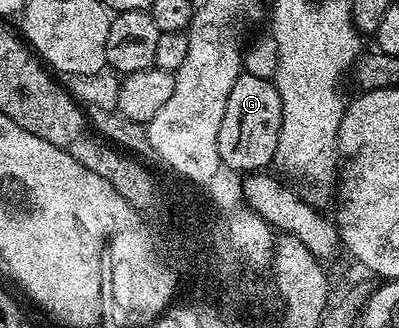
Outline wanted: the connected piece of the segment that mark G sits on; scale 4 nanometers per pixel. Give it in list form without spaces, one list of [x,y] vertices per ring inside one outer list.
[[[240,73],[239,79],[229,88],[229,100],[225,100],[225,116],[221,116],[221,132],[217,136],[219,161],[224,167],[242,172],[263,172],[275,161],[277,140],[281,136],[281,96],[270,78]]]

